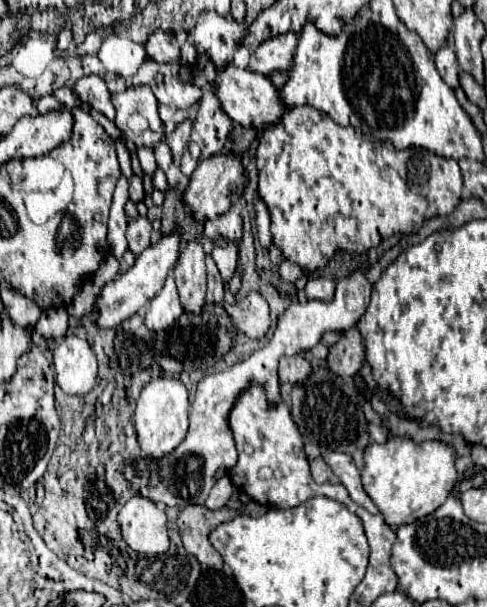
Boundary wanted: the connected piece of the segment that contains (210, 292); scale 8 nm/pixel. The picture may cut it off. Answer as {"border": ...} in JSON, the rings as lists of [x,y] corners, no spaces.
{"border":[[[210,254],[206,255],[207,296],[205,302],[223,302],[223,279]]]}

